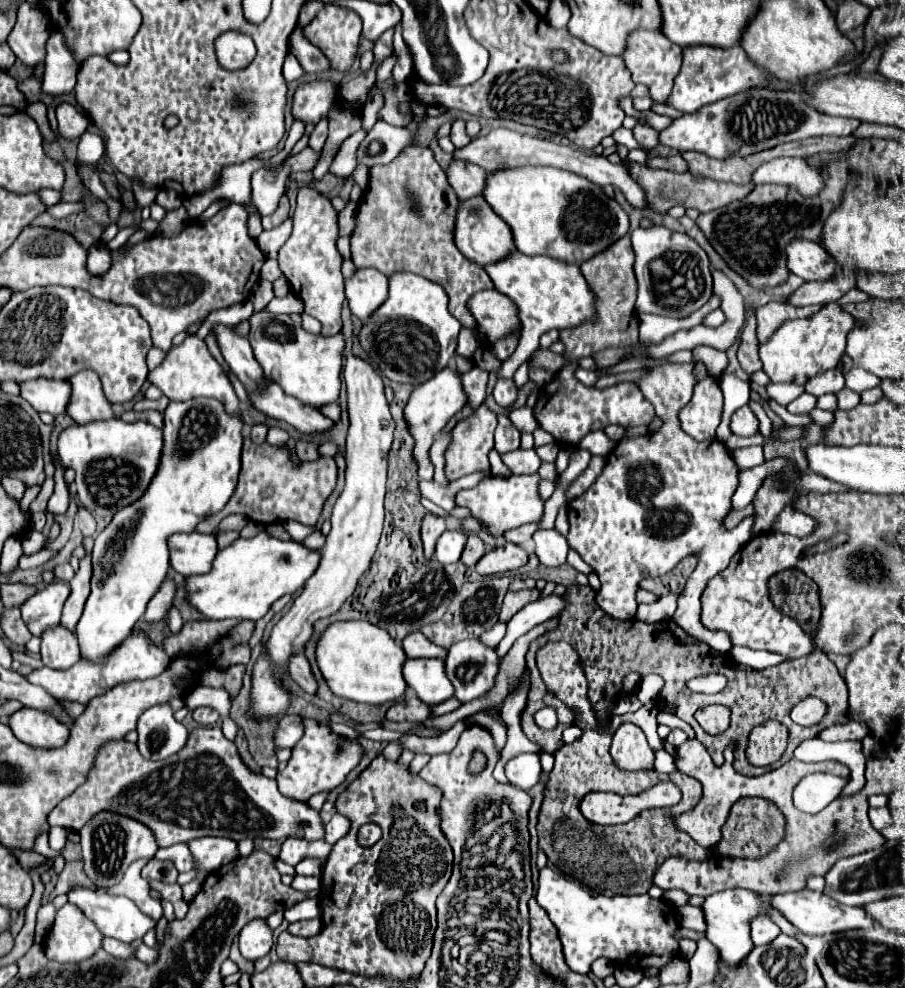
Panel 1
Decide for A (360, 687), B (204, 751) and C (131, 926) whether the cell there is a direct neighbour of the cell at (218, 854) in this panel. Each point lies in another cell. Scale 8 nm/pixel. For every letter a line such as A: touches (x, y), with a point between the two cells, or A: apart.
A: apart
B: touches (213, 836)
C: apart

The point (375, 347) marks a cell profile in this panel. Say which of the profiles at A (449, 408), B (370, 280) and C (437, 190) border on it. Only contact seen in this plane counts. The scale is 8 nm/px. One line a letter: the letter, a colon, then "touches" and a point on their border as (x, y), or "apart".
A: touches (433, 376)
B: touches (381, 304)
C: touches (435, 283)

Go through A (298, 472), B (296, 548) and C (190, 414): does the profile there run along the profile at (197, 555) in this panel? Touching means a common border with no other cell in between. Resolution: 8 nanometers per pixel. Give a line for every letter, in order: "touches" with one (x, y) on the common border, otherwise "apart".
A: touches (204, 533)
B: touches (208, 569)
C: touches (167, 543)

